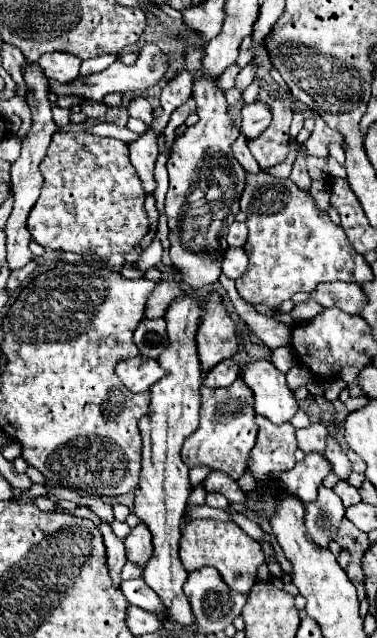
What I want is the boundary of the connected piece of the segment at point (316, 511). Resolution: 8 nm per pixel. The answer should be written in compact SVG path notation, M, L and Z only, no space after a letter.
M321 486L321 490L317 490L317 500L307 504L305 526L309 530L309 536L319 546L327 546L329 540L335 538L333 534L337 534L343 516L345 508L341 506L337 494L333 494L331 488Z

